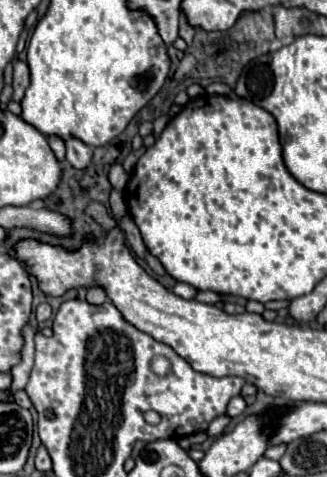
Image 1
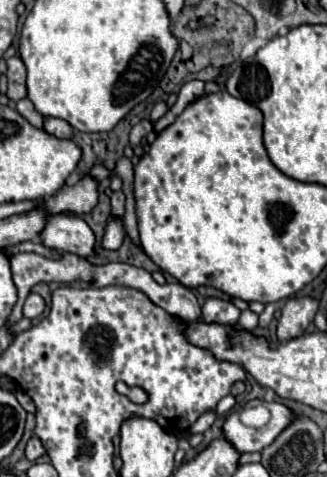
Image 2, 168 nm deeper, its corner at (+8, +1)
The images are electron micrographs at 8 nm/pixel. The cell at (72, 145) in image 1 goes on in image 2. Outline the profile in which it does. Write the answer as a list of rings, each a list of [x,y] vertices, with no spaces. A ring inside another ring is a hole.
[[[46,117],[44,119],[44,131],[58,137],[58,139],[72,139],[74,137],[74,129],[62,121],[62,119],[52,119],[52,117]]]

